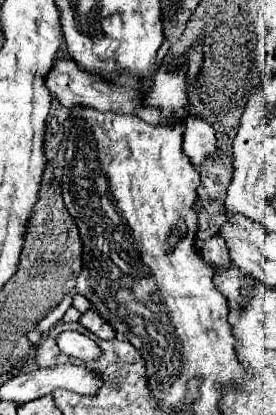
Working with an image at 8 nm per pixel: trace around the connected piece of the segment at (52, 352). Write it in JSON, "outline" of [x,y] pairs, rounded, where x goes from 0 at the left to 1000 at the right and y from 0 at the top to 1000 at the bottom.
{"outline":[[[225,773],[225,778],[210,778],[203,788],[188,788],[188,793],[174,798],[167,817],[159,817],[159,822],[138,831],[138,841],[130,841],[123,870],[130,870],[138,884],[203,884],[203,880],[217,880],[217,865],[239,865],[239,860],[217,851],[210,831],[203,831],[210,802],[225,802],[225,798],[239,798],[239,793],[304,798],[304,802],[312,802],[312,793],[304,793],[290,778],[232,778],[232,773]]]}

